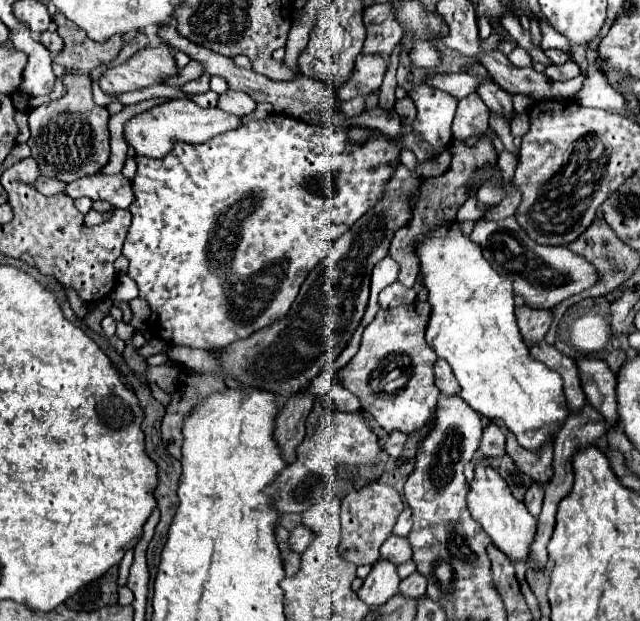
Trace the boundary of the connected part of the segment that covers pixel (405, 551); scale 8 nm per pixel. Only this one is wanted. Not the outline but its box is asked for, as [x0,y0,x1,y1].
[381,535,411,565]

